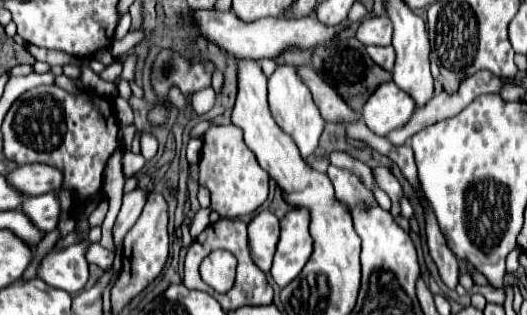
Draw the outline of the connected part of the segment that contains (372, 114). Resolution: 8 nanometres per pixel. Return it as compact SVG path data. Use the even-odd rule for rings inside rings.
M387 82L367 98L361 116L371 132L387 136L391 130L401 128L409 122L415 112L415 102L393 82Z

